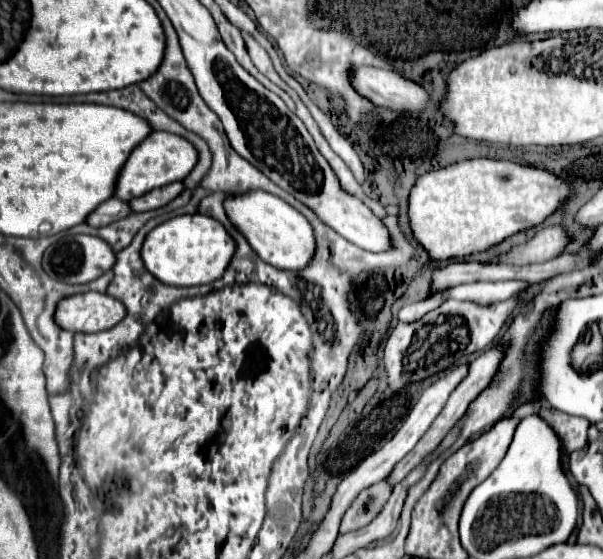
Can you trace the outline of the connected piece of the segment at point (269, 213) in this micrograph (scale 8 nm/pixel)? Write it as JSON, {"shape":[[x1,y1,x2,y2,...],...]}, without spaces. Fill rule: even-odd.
{"shape":[[249,191,245,195,225,199,225,211,265,263,283,271,303,271,311,263,317,249,313,227,297,209,287,205,283,199,265,191]]}

